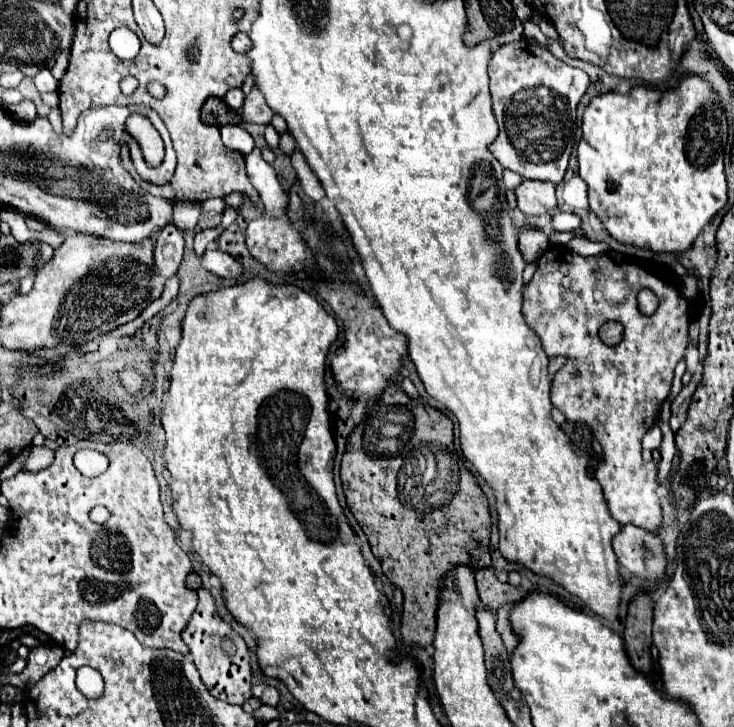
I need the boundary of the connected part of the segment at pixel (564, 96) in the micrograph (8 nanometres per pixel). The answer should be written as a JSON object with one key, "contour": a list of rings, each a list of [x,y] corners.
{"contour":[[[522,38],[492,54],[488,76],[492,108],[500,126],[500,134],[488,150],[504,168],[522,178],[560,184],[574,146],[576,106],[590,84],[588,74],[564,64],[546,46]]]}

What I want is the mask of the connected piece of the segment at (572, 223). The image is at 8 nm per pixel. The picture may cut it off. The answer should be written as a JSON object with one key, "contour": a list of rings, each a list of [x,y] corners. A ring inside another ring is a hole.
{"contour":[[[558,212],[558,214],[554,214],[552,224],[554,224],[556,232],[574,232],[576,228],[580,228],[580,218],[576,214]]]}

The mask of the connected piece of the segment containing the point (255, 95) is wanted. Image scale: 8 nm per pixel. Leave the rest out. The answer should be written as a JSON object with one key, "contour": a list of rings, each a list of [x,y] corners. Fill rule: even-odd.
{"contour":[[[254,86],[252,92],[246,96],[242,106],[242,120],[244,122],[256,122],[256,124],[270,124],[274,112],[268,108],[264,94]]]}

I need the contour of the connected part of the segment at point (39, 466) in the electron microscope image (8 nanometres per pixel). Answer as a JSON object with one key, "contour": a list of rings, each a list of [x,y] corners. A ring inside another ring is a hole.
{"contour":[[[34,446],[24,468],[28,470],[44,470],[48,464],[52,464],[54,460],[54,450],[46,448],[46,446]]]}

